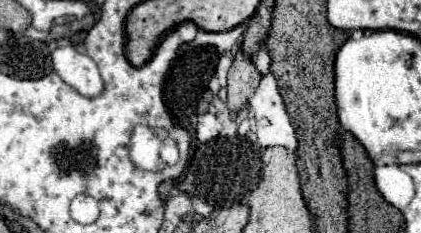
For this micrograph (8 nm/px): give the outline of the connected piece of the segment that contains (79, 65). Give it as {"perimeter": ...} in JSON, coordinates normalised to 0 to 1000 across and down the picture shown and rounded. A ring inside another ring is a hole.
{"perimeter":[[[176,197],[133,206],[124,223],[124,283],[152,352],[209,421],[233,412],[247,386],[228,266],[204,232],[190,232]]]}

